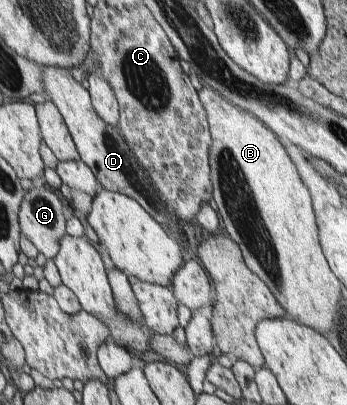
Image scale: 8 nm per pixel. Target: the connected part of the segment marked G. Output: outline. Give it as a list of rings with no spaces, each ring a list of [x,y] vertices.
[[[42,184],[39,189],[32,188],[25,195],[21,205],[21,230],[48,259],[53,260],[60,251],[62,238],[67,234],[67,218],[69,216],[67,202],[60,192]]]

